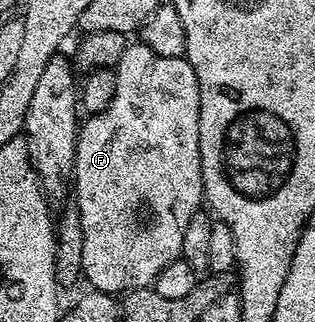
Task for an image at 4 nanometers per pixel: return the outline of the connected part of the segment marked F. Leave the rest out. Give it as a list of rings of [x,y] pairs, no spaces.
[[[141,41],[131,42],[127,46],[124,57],[120,57],[116,68],[116,93],[112,97],[112,105],[108,105],[108,109],[100,113],[89,116],[78,128],[72,198],[79,203],[80,225],[84,229],[82,274],[85,282],[90,282],[89,286],[93,290],[117,296],[119,293],[150,287],[154,278],[160,273],[160,269],[164,269],[164,265],[181,256],[185,227],[204,203],[200,169],[200,85],[192,65],[185,57],[160,57],[160,53],[154,53]]]

